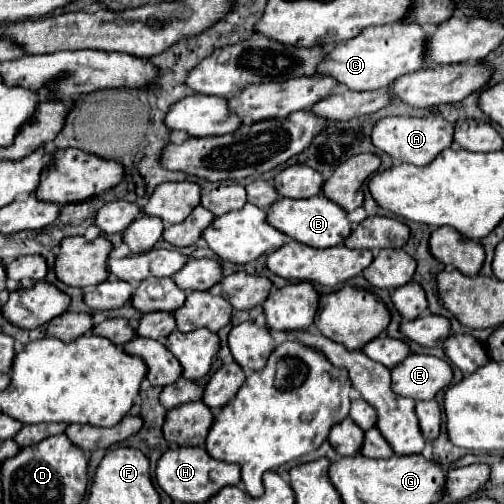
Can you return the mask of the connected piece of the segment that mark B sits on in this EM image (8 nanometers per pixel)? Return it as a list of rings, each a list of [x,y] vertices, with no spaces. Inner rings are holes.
[[[316,195],[310,199],[278,199],[276,203],[270,205],[268,213],[266,213],[266,223],[270,223],[272,227],[276,227],[278,231],[282,231],[284,235],[292,237],[298,243],[306,243],[310,247],[334,247],[334,245],[342,245],[344,239],[350,235],[352,225],[346,217],[346,211],[342,207],[338,207],[336,203],[332,203],[330,199],[326,199],[324,195]]]

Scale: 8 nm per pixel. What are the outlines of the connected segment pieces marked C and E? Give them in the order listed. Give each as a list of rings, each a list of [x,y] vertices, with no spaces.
[[[388,23],[380,27],[366,27],[354,39],[338,43],[332,51],[326,53],[322,63],[316,67],[316,75],[332,77],[338,85],[344,85],[352,91],[374,91],[388,87],[394,79],[422,69],[426,55],[426,35],[424,29],[416,23]]]
[[[408,355],[392,369],[392,391],[414,401],[434,399],[452,381],[452,369],[446,361],[434,355]]]

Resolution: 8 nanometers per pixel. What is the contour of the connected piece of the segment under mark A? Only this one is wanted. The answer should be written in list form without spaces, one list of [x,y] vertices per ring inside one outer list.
[[[384,117],[374,125],[370,135],[374,147],[388,153],[392,161],[398,163],[412,163],[412,165],[426,165],[430,163],[442,149],[452,145],[454,125],[444,121],[442,117]]]

